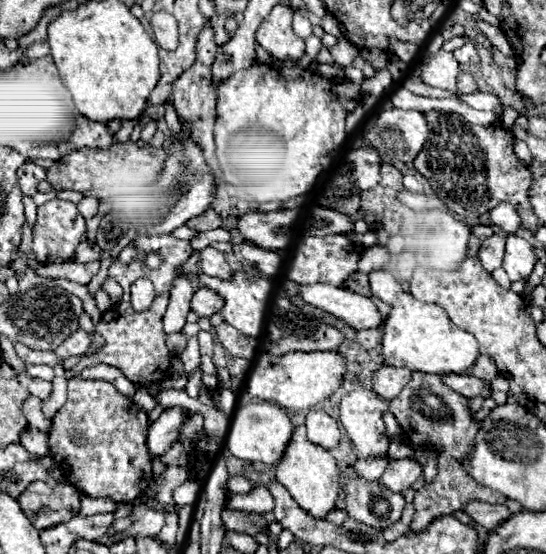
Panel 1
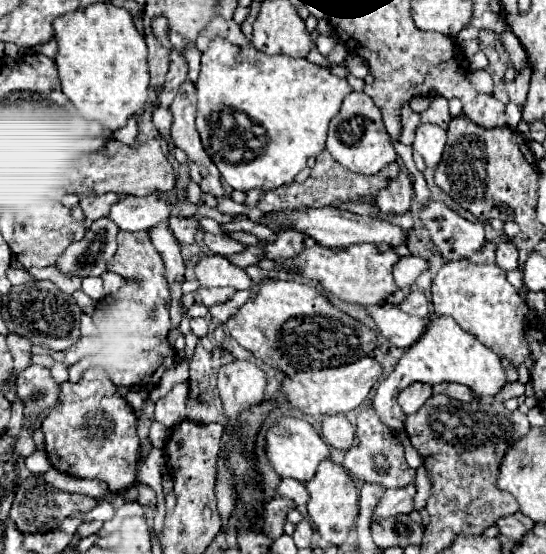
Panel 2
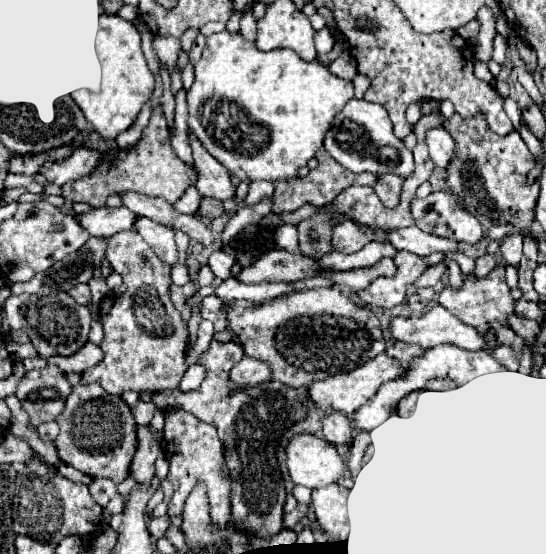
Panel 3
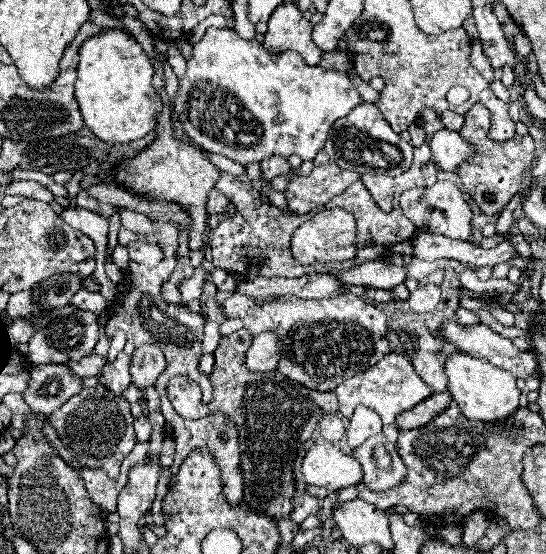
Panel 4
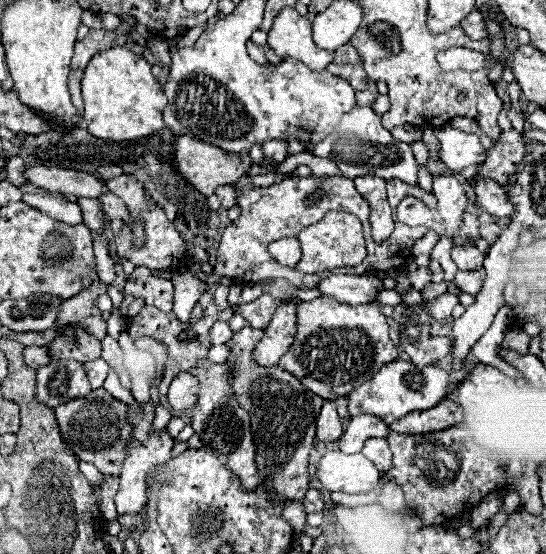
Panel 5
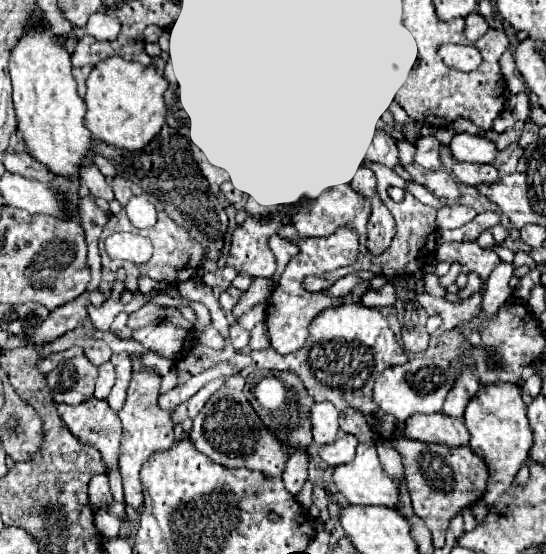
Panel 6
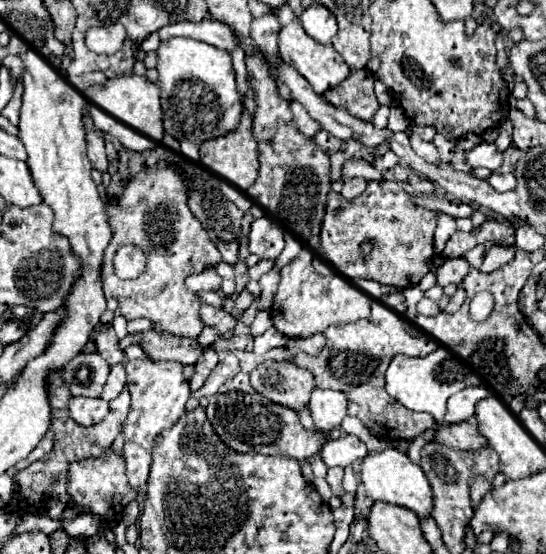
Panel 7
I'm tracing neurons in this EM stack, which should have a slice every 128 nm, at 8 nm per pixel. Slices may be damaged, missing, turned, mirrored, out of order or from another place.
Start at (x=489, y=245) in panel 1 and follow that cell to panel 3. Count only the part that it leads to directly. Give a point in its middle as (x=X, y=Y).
(x=512, y=248)

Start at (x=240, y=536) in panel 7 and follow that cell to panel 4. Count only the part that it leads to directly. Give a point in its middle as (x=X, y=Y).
(x=196, y=507)

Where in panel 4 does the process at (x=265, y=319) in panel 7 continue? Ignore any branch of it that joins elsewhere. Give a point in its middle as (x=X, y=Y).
(x=212, y=334)

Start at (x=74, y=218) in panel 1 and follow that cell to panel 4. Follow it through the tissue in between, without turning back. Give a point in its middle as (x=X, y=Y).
(x=31, y=243)

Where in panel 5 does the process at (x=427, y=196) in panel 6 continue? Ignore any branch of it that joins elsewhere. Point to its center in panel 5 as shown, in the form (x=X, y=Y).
(x=359, y=146)

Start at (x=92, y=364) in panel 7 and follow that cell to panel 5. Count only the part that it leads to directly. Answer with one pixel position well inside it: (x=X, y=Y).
(x=59, y=382)

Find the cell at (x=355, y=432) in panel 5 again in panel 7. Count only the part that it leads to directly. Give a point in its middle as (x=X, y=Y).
(x=339, y=453)

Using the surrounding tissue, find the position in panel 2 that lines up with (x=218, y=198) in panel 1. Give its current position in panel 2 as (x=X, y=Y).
(x=200, y=189)

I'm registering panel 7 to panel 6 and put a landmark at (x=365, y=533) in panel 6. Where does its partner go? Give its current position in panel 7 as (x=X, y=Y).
(x=374, y=522)

